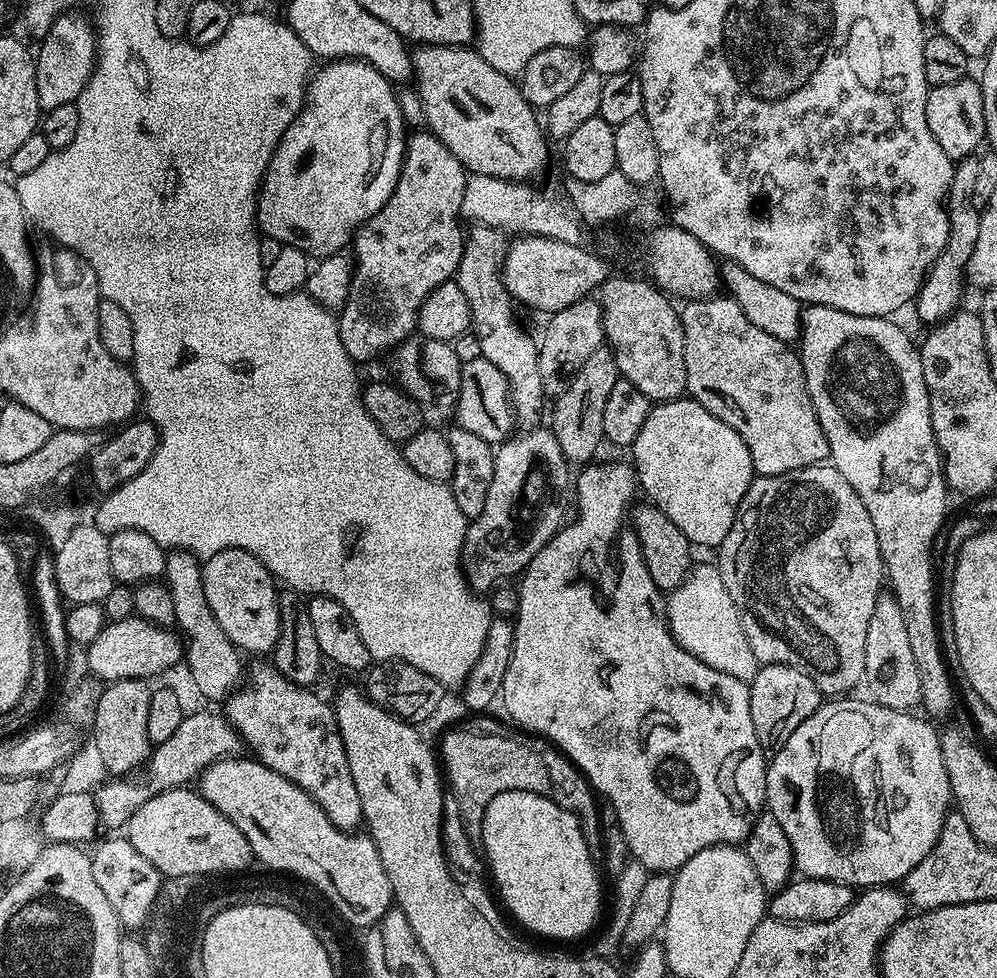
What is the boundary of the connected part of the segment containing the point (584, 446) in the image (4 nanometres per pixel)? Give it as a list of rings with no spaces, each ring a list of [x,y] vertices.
[[[601,346],[586,358],[586,366],[578,370],[578,374],[566,386],[566,394],[555,397],[552,408],[552,423],[550,429],[561,446],[562,454],[569,465],[584,466],[593,459],[600,444],[605,443],[602,414],[606,411],[606,398],[610,390],[614,390],[614,382],[618,379],[616,359],[612,357],[612,350]]]

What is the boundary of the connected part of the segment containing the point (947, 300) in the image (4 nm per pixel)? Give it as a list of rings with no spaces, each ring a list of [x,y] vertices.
[[[975,155],[964,157],[963,160],[955,161],[952,170],[952,181],[948,191],[946,201],[946,211],[950,230],[948,231],[948,241],[938,254],[938,258],[932,264],[932,269],[928,272],[924,284],[916,294],[914,309],[916,316],[920,320],[925,320],[928,326],[935,326],[946,317],[952,315],[961,307],[960,295],[966,289],[965,272],[970,256],[974,252],[975,242],[978,237],[978,228],[981,213],[974,208],[974,186],[978,175],[978,159]]]

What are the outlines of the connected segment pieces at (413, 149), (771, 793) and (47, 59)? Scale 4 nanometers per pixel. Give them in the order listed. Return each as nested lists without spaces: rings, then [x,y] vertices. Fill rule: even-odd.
[[[416,130],[407,137],[404,149],[404,165],[400,168],[400,177],[394,194],[368,221],[356,231],[354,237],[354,271],[352,285],[348,291],[348,300],[339,313],[340,341],[351,354],[353,361],[372,360],[386,350],[391,350],[403,340],[413,335],[418,328],[418,313],[424,299],[439,284],[453,279],[460,259],[464,253],[465,233],[460,232],[460,207],[466,194],[469,173],[446,150],[446,146],[437,136],[427,130]]]
[[[840,698],[835,702],[821,703],[816,712],[810,714],[810,718],[806,718],[806,722],[802,722],[802,726],[794,730],[794,734],[790,734],[786,746],[779,748],[771,757],[766,774],[766,794],[768,795],[766,808],[774,818],[778,818],[778,826],[782,826],[792,847],[792,862],[795,871],[801,877],[810,880],[837,880],[840,884],[851,884],[856,890],[892,886],[903,881],[904,877],[910,874],[910,870],[914,870],[914,866],[918,866],[918,862],[922,862],[922,858],[926,858],[926,854],[934,850],[940,831],[944,829],[944,820],[948,817],[950,805],[953,803],[946,762],[942,762],[940,732],[932,729],[923,715],[912,716],[916,714],[911,711],[899,712],[893,708],[869,702],[867,699],[866,701],[848,699],[852,698]]]
[[[61,14],[48,28],[48,33],[42,38],[44,44],[40,53],[35,53],[36,86],[38,102],[44,112],[54,110],[54,106],[75,104],[82,90],[88,85],[96,63],[96,37],[93,25],[88,24],[76,14]]]

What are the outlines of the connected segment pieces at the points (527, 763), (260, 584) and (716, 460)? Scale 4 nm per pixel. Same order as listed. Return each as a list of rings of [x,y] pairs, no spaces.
[[[465,728],[450,731],[440,746],[440,760],[448,790],[454,794],[466,832],[475,845],[481,843],[481,823],[485,818],[485,808],[498,794],[506,790],[526,790],[547,795],[552,788],[539,751],[510,736],[473,732]]]
[[[227,548],[202,564],[206,602],[222,630],[241,653],[271,653],[280,633],[280,594],[277,581],[254,554]]]
[[[691,398],[666,400],[657,403],[649,412],[638,438],[630,445],[631,463],[636,469],[636,478],[649,501],[656,505],[693,545],[715,549],[730,534],[734,518],[740,509],[742,498],[754,479],[750,450],[744,439],[734,429],[726,426],[706,406]]]

